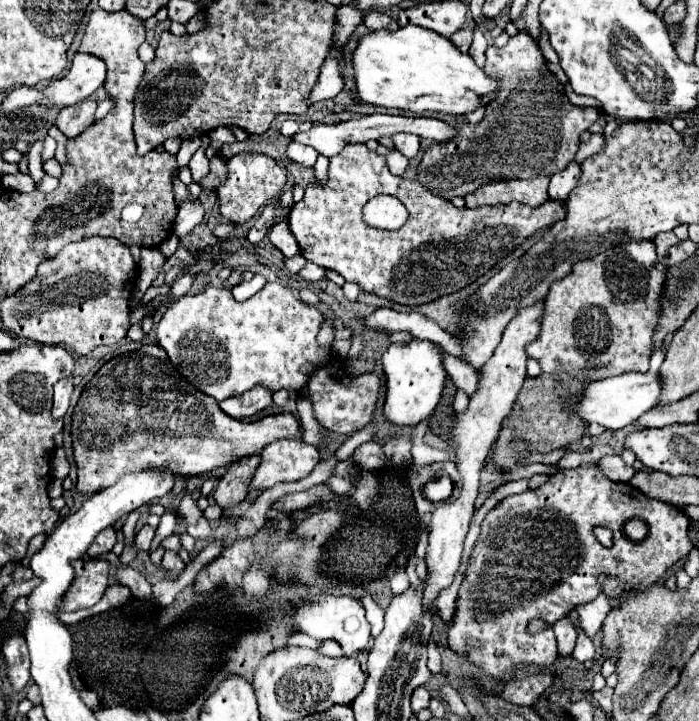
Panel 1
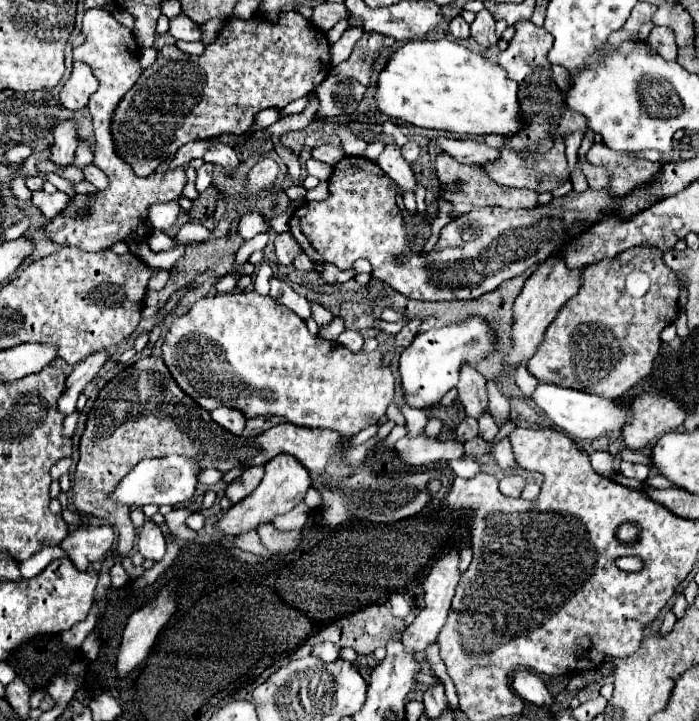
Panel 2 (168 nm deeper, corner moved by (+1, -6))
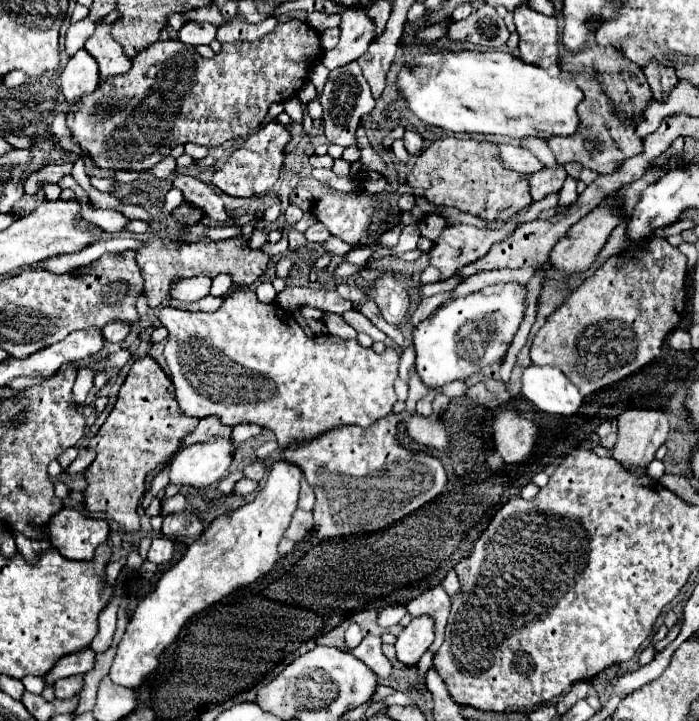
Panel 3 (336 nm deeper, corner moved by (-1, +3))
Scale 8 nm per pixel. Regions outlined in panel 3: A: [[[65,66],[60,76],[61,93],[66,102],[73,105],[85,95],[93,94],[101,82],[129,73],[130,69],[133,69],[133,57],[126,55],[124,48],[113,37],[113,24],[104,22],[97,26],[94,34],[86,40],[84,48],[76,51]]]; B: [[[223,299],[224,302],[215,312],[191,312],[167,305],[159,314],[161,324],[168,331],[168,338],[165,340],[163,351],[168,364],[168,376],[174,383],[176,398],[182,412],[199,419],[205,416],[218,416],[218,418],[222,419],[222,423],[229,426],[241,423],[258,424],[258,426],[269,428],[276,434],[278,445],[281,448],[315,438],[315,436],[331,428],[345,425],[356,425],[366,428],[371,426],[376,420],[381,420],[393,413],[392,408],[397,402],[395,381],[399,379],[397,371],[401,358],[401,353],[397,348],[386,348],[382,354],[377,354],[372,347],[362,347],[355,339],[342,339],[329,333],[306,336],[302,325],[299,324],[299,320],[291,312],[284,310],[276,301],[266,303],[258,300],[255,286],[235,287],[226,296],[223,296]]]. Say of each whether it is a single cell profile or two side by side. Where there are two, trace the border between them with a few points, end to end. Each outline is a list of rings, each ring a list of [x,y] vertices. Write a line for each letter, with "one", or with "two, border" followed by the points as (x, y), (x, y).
A: two, border (82, 49), (97, 64), (100, 82)
B: one

